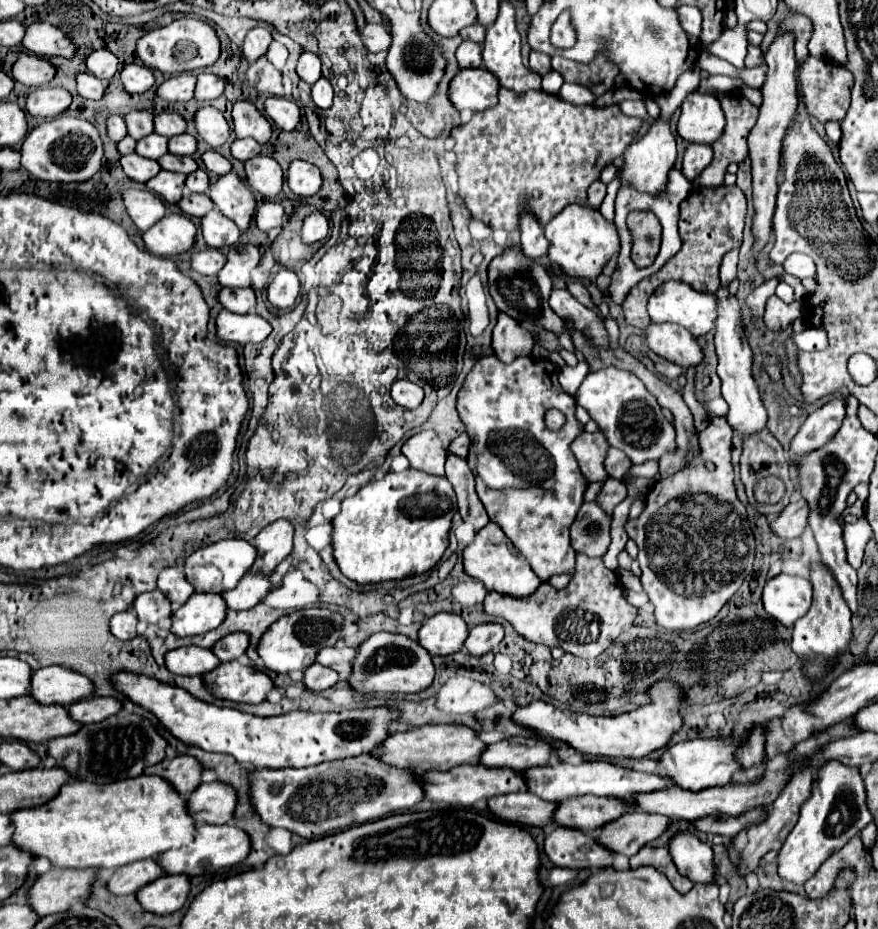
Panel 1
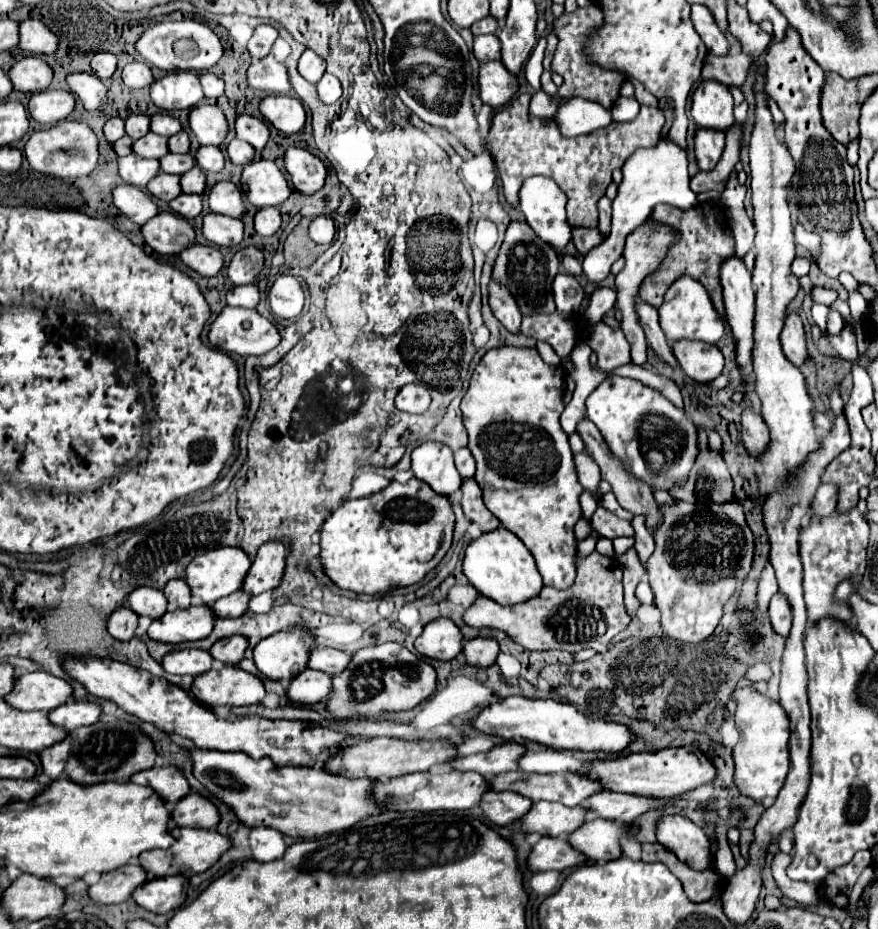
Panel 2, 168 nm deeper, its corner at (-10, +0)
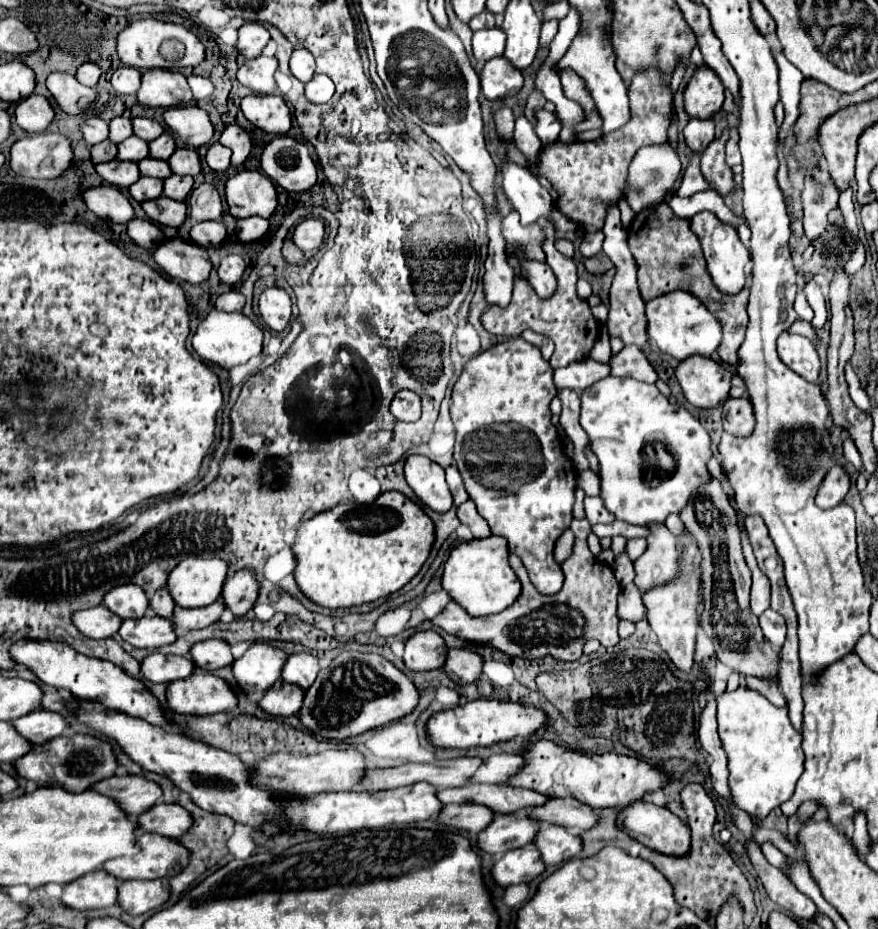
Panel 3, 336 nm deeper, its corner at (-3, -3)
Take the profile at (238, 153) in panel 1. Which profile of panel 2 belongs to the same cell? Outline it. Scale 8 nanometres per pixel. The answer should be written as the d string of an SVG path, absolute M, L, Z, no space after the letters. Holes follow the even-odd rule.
M232 139L226 145L226 157L236 165L248 165L254 159L254 151L252 151L252 147L248 147L248 143L244 143L240 139Z

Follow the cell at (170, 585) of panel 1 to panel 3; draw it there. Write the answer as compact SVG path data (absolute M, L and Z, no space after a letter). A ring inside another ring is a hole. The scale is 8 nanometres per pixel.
M161 588L155 592L155 596L151 598L151 608L155 610L155 614L163 616L163 618L171 618L173 616L173 608L175 608L175 602L171 598L171 594Z

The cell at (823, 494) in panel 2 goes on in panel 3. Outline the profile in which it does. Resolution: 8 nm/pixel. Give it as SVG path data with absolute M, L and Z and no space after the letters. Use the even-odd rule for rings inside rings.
M833 466L823 478L815 502L823 510L827 510L827 508L841 504L841 500L845 498L847 492L849 492L849 474L843 468Z

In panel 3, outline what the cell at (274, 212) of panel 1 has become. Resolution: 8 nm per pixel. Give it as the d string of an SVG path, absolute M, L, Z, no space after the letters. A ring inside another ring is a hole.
M251 216L251 218L237 220L237 240L243 244L259 240L261 236L265 236L267 230L269 230L269 220L265 218Z

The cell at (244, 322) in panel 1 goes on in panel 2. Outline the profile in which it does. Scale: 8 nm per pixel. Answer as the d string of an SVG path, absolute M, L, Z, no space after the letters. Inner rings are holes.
M224 307L220 315L214 319L208 331L208 341L212 347L224 351L224 353L236 353L242 357L248 355L264 355L272 351L280 343L278 329L264 319L256 309L242 309L242 307Z

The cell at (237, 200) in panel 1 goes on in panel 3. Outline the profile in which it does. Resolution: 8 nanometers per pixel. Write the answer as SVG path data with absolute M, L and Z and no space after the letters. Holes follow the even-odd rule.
M201 184L187 198L189 218L193 222L201 220L221 220L223 218L223 202L213 184Z

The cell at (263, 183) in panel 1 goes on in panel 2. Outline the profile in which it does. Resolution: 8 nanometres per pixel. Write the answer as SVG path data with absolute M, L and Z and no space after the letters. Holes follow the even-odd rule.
M256 161L244 167L240 185L246 185L246 197L256 209L278 207L290 197L286 175L272 161Z

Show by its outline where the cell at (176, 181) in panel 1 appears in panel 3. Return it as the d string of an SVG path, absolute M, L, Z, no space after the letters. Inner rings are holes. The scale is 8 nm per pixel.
M139 178L139 182L135 182L129 188L129 194L137 200L137 202L145 202L145 200L153 200L159 198L163 194L163 180L159 178Z

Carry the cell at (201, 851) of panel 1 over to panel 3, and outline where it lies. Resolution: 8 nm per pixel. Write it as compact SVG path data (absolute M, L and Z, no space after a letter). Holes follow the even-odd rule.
M141 834L139 838L141 852L135 856L121 856L105 862L105 870L117 880L155 880L175 874L173 866L185 866L189 862L189 854L185 854L185 846L177 846L177 838L161 838L161 834Z

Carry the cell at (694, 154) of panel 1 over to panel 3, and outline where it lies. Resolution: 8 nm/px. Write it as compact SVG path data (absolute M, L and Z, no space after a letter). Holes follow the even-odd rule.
M691 118L683 134L691 152L703 152L705 146L709 146L709 142L713 142L715 138L715 124L711 120Z

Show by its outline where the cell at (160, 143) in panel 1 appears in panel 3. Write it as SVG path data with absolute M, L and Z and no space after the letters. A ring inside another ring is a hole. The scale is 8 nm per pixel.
M131 136L127 138L125 142L121 142L119 146L119 154L117 158L119 160L129 160L129 162L141 162L141 156L149 156L149 144L137 136ZM139 156L139 158L137 158Z

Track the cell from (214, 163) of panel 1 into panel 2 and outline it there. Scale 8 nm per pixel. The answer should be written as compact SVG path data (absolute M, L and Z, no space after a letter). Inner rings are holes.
M198 147L196 155L194 155L196 165L202 171L222 171L224 167L224 153L220 151L220 147Z

